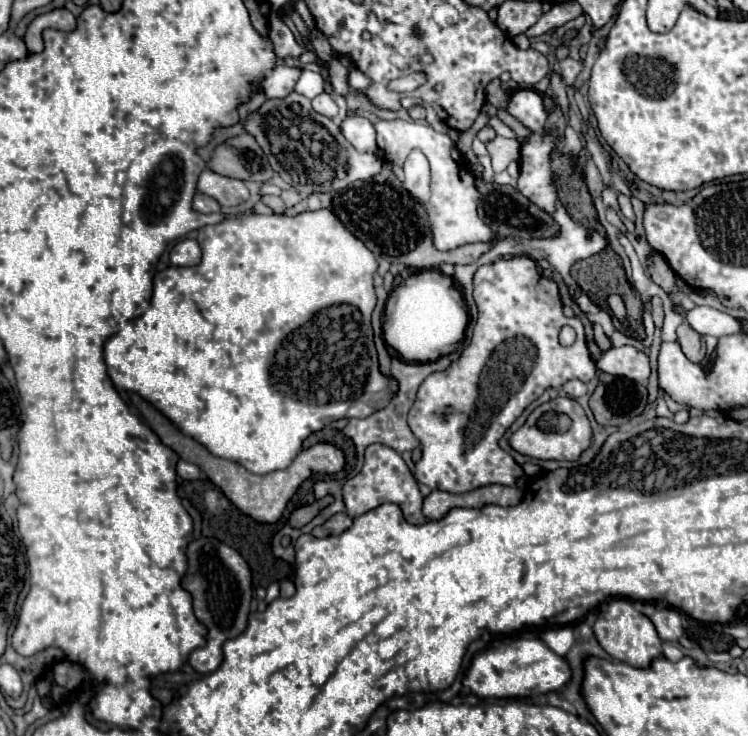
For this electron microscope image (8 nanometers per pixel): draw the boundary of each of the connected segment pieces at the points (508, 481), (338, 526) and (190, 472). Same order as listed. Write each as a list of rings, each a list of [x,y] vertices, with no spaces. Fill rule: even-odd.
[[[516,256],[480,266],[474,274],[474,302],[478,308],[478,322],[474,326],[470,346],[464,348],[462,356],[452,362],[450,368],[434,372],[424,380],[408,414],[408,426],[422,446],[422,460],[414,470],[416,480],[430,486],[432,490],[446,490],[454,494],[464,494],[486,484],[514,486],[516,478],[522,476],[522,468],[498,446],[502,434],[546,388],[562,386],[572,378],[588,384],[596,376],[596,364],[590,358],[582,322],[562,314],[558,286],[544,278],[538,272],[534,260],[528,256]],[[566,324],[572,326],[578,334],[570,348],[558,344],[558,332]]]
[[[340,512],[340,514],[334,514],[330,520],[326,520],[322,526],[316,526],[312,530],[312,534],[316,538],[324,538],[324,536],[332,536],[332,534],[342,534],[350,524],[352,524],[352,518],[348,514],[344,514],[344,512]]]
[[[184,460],[178,462],[176,472],[178,472],[178,476],[182,480],[198,480],[198,476],[200,476],[200,468],[194,466],[194,464],[190,464],[190,462],[184,462]]]

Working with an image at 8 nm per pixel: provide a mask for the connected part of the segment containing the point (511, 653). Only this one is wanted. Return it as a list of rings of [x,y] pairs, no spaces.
[[[514,640],[512,644],[486,650],[472,660],[472,666],[464,678],[468,686],[480,698],[510,698],[510,696],[532,696],[560,690],[572,672],[568,662],[554,654],[542,640]]]

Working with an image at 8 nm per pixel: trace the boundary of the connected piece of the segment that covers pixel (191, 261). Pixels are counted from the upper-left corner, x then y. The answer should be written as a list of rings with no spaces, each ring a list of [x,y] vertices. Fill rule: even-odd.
[[[180,240],[170,250],[170,262],[174,266],[196,266],[200,262],[202,250],[196,240]]]

